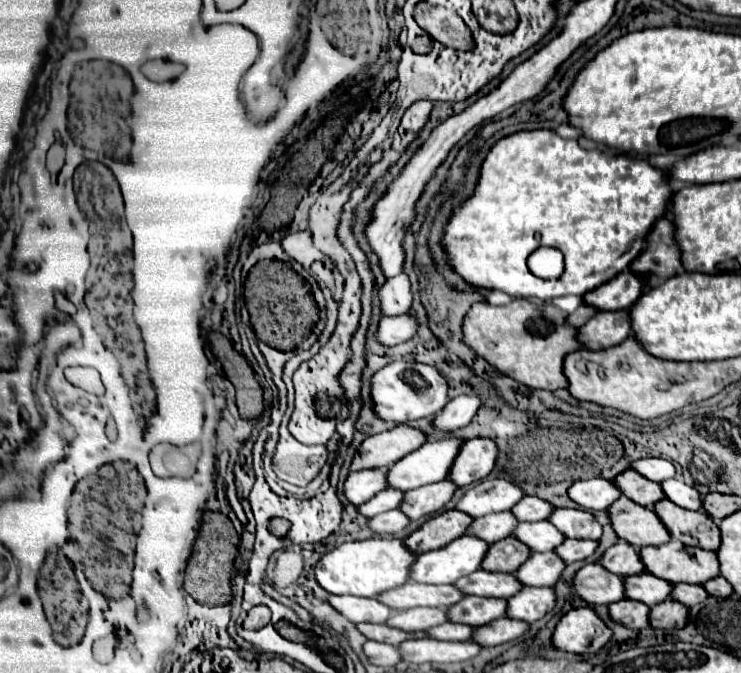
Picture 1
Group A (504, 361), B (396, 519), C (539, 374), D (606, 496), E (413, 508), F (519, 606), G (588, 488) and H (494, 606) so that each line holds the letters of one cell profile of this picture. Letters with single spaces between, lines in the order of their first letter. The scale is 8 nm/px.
A C
B
D G
E
F
H

